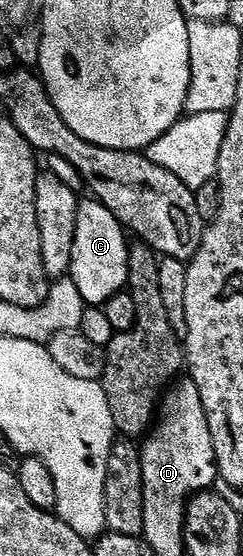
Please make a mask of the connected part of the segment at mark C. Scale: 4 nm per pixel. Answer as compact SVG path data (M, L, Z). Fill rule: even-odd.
M96 200L78 201L75 220L75 248L71 252L68 277L79 288L86 307L104 307L111 296L122 293L129 284L129 247L125 227Z

